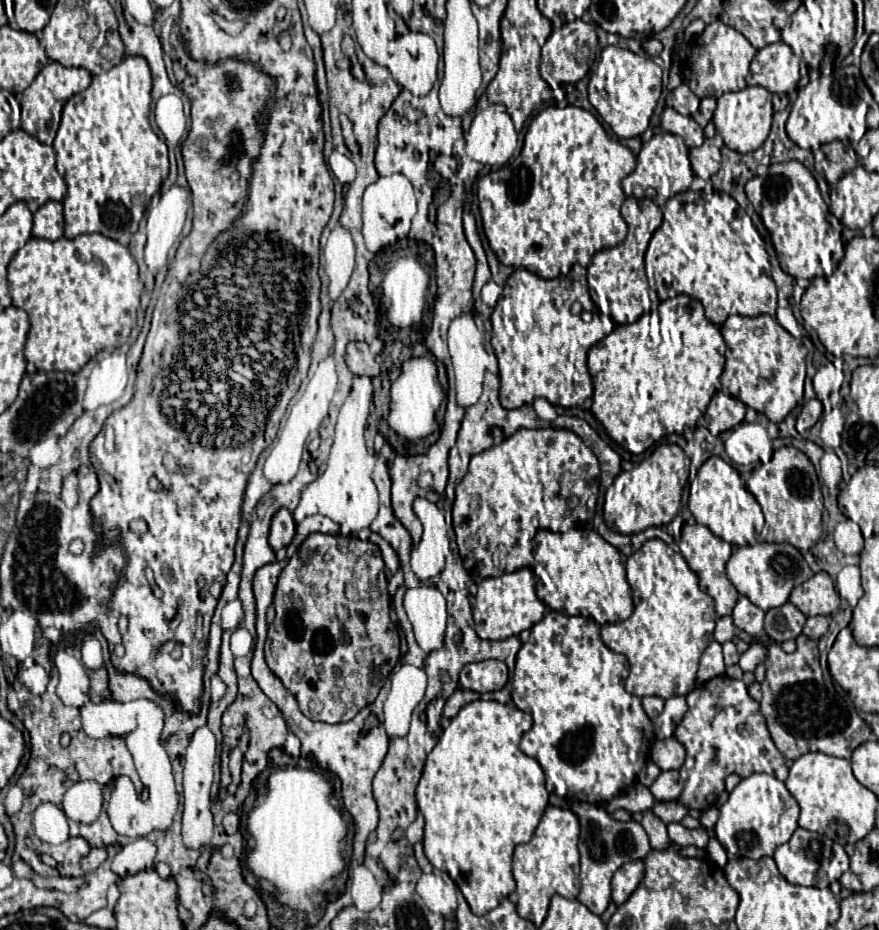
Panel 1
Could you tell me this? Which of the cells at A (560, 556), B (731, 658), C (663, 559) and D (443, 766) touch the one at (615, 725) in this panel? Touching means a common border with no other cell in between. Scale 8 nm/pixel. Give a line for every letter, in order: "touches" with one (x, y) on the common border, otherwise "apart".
A: touches (575, 615)
B: apart
C: touches (616, 652)
D: touches (526, 753)

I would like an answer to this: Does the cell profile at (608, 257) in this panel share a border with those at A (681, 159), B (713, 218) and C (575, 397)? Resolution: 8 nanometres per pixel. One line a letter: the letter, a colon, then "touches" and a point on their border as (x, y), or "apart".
A: touches (648, 198)
B: touches (657, 228)
C: touches (607, 315)

